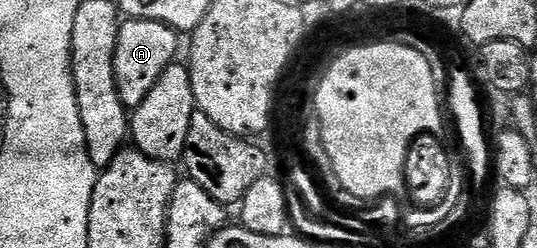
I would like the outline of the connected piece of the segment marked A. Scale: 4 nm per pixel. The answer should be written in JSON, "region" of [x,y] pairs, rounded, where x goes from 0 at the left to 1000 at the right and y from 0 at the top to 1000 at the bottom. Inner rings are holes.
{"region":[[[235,73],[222,93],[212,278],[216,282],[216,347],[223,379],[223,411],[233,435],[238,444],[257,435],[261,411],[268,411],[268,395],[276,395],[276,363],[283,363],[283,347],[291,347],[291,315],[298,315],[298,298],[305,298],[305,282],[313,282],[313,266],[326,254],[330,226],[324,222],[331,210],[331,161],[335,161],[333,133],[298,89]]]}

